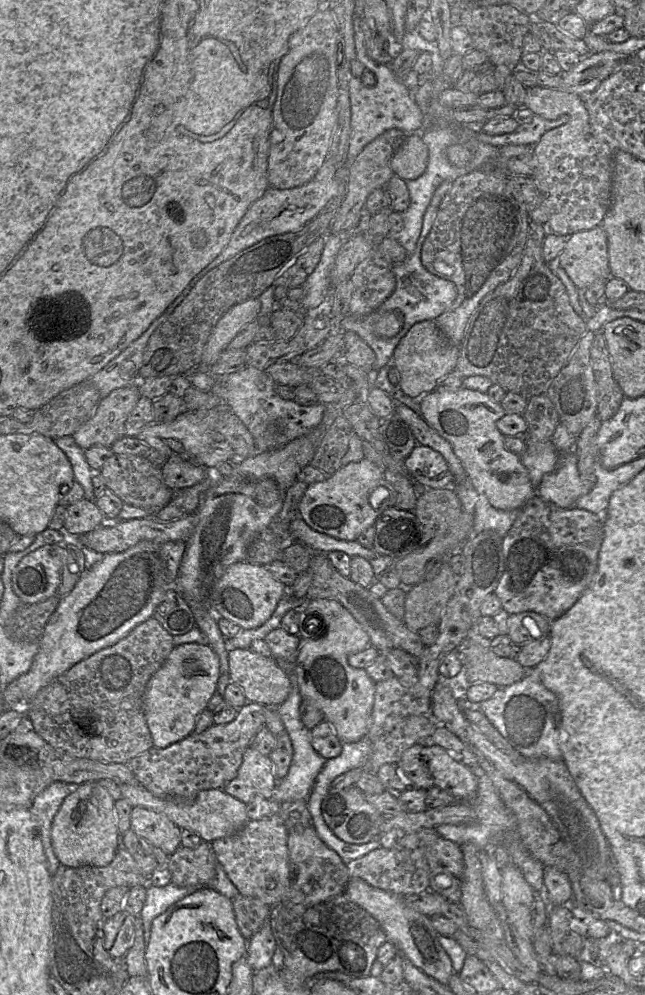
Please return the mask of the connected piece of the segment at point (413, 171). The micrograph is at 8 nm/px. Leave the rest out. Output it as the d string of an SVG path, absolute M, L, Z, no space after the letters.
M421 133L405 137L394 153L390 166L394 176L404 181L417 179L425 171L428 162L428 149Z

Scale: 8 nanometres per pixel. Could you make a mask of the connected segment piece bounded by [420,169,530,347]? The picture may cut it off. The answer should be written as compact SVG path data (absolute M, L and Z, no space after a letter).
M477 169L468 174L460 176L456 178L452 182L451 189L446 193L444 198L442 199L439 207L437 209L437 213L435 219L433 221L433 225L429 234L425 238L422 248L421 248L421 263L424 268L430 272L431 274L453 282L457 288L457 296L452 303L452 305L440 316L438 316L434 322L437 327L441 330L441 332L456 346L460 347L461 342L465 335L465 330L471 315L474 313L482 299L490 292L495 290L500 284L506 282L515 272L518 267L524 247L527 241L527 234L529 229L529 216L526 209L526 206L519 195L519 193L514 188L512 182L510 181L510 176L515 176L514 174L508 174L506 171L498 171L498 170L488 170L488 169Z

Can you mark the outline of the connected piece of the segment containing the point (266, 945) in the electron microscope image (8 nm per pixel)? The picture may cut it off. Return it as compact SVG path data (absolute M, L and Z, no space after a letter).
M268 918L260 930L247 942L245 958L253 971L259 971L271 965L277 949Z

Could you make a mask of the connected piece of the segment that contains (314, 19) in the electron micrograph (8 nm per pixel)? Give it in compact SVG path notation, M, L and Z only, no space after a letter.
M321 7L289 38L287 51L276 73L276 97L268 127L267 180L269 187L286 189L309 182L327 157L337 121L338 65L342 60L342 39L333 12Z

